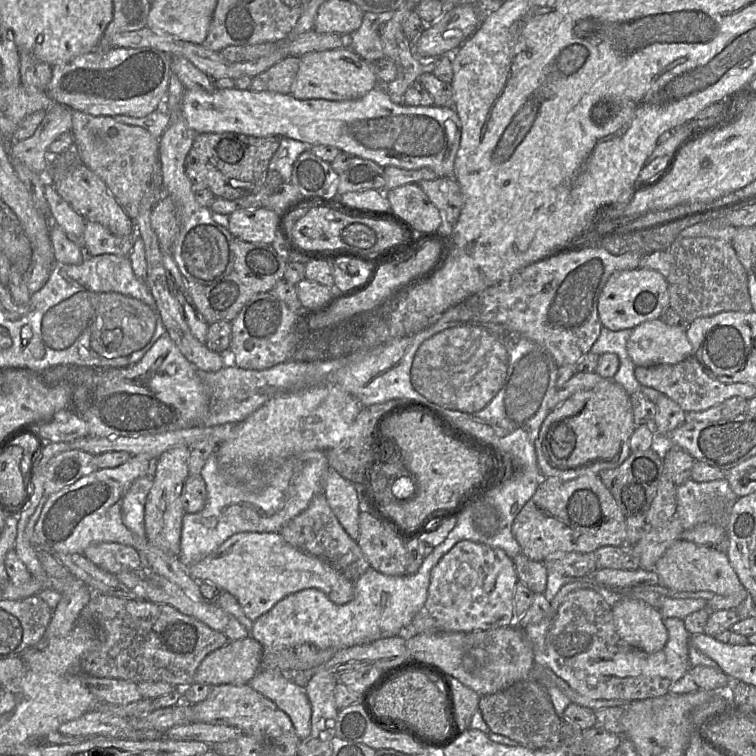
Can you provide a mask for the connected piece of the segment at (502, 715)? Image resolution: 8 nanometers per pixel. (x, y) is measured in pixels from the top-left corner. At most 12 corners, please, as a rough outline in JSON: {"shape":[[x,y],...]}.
{"shape":[[525,679],[483,695],[491,732],[531,750],[560,745],[547,689]]}

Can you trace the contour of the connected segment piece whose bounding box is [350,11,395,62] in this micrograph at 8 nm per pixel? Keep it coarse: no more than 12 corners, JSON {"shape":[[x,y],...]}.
{"shape":[[395,11],[364,13],[350,49],[366,62],[384,58],[379,27]]}

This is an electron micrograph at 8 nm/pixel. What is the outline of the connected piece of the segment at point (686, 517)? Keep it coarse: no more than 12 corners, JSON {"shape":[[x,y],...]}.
{"shape":[[726,479],[677,486],[683,529],[728,527],[738,497]]}

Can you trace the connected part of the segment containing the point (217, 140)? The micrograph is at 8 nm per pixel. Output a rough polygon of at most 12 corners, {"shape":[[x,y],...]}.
{"shape":[[197,133],[194,189],[237,199],[257,188],[277,136]]}

